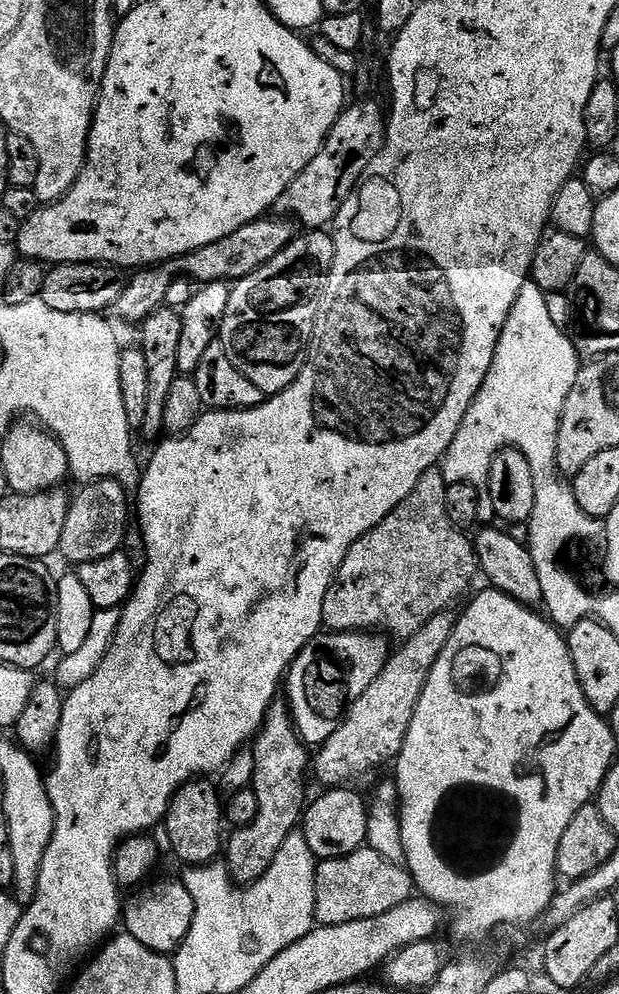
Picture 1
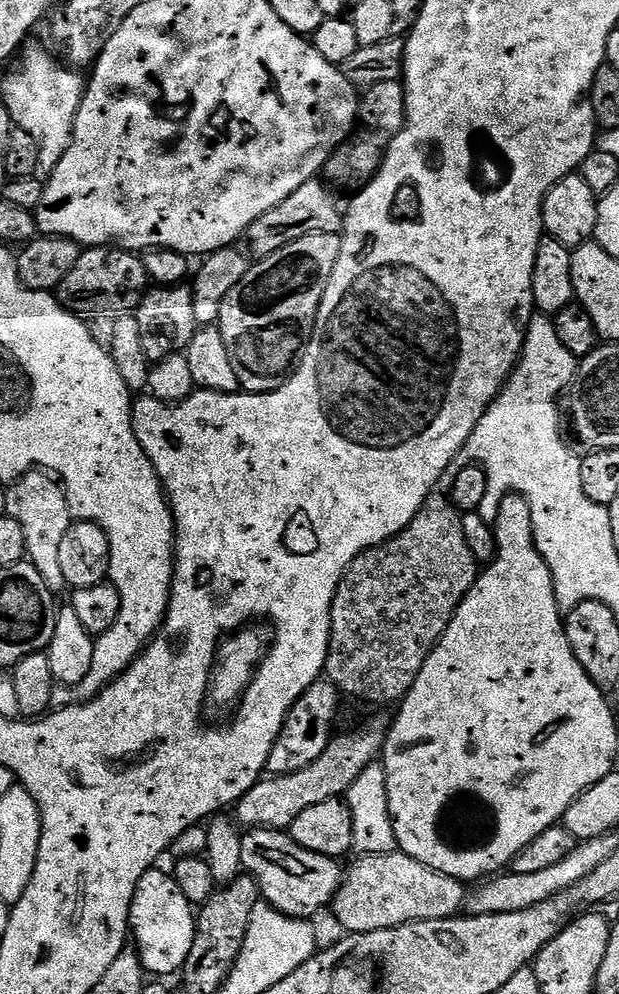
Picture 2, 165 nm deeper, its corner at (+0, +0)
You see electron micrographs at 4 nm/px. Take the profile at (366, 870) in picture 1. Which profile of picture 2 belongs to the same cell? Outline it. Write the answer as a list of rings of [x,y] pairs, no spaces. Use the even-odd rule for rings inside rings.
[[[399,850],[381,856],[360,856],[352,864],[352,869],[343,873],[340,888],[332,899],[330,912],[345,929],[345,933],[373,932],[386,930],[403,924],[413,924],[419,920],[451,920],[463,909],[466,899],[466,884],[441,872],[430,870],[422,862],[410,858]]]

